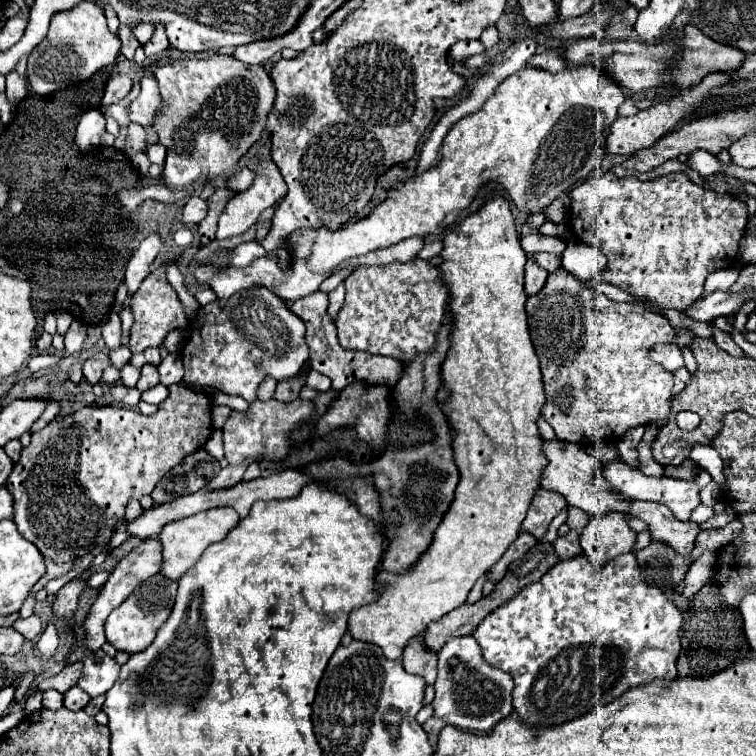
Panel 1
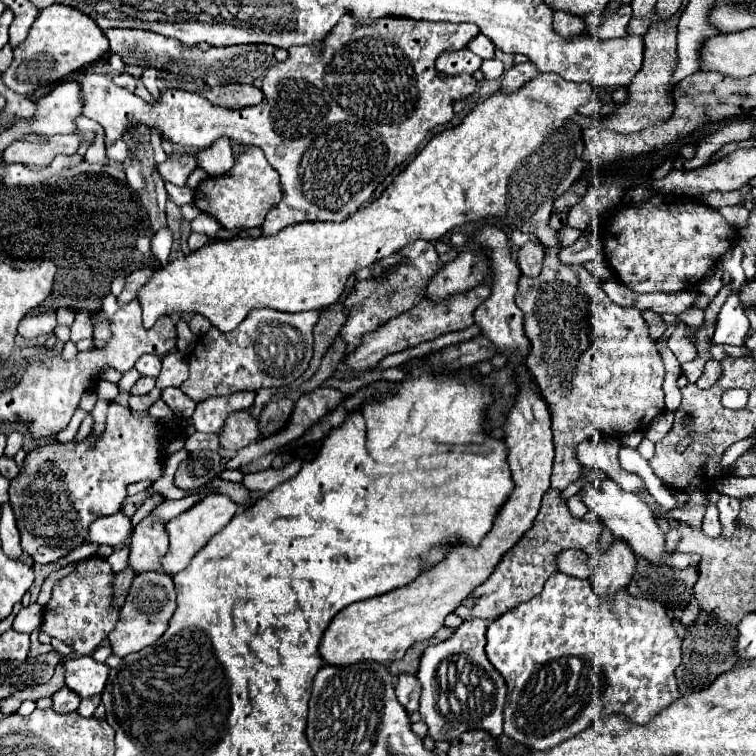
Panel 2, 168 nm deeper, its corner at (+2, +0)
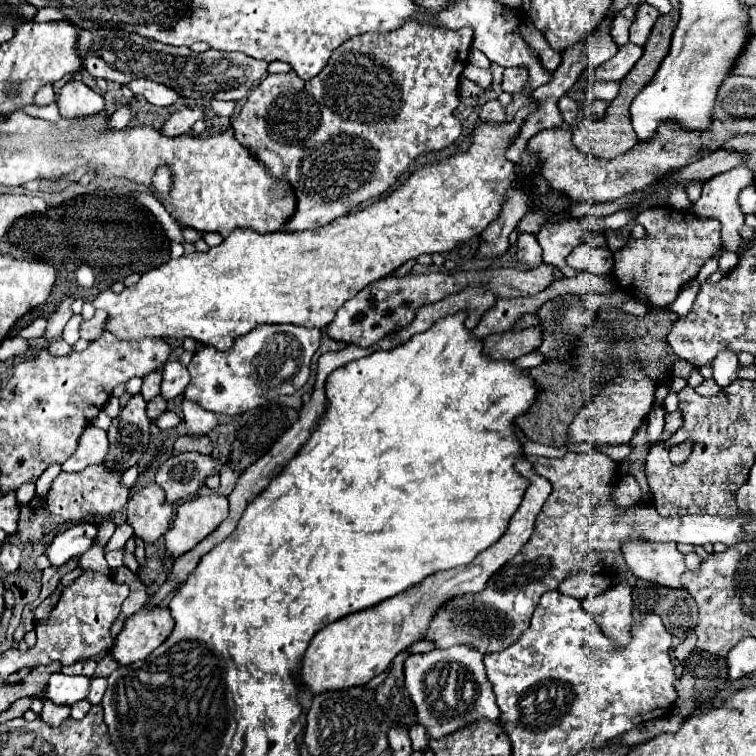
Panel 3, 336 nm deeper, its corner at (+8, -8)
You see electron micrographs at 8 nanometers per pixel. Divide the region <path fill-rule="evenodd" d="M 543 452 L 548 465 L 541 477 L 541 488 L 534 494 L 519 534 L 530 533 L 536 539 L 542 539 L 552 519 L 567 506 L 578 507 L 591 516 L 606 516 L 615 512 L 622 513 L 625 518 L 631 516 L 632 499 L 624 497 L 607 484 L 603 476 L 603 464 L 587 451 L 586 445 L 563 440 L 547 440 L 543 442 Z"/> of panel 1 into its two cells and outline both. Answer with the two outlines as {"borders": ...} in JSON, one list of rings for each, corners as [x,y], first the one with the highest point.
{"borders":[[[[563,440],[543,442],[543,452],[548,465],[541,477],[541,488],[558,492],[567,502],[567,506],[578,507],[589,515],[622,513],[629,518],[632,499],[624,497],[611,488],[603,476],[603,464],[587,451],[586,445],[570,443]]],[[[540,488],[537,494],[534,494],[519,534],[530,533],[536,539],[542,539],[552,519],[566,507],[567,502],[558,492]]]]}

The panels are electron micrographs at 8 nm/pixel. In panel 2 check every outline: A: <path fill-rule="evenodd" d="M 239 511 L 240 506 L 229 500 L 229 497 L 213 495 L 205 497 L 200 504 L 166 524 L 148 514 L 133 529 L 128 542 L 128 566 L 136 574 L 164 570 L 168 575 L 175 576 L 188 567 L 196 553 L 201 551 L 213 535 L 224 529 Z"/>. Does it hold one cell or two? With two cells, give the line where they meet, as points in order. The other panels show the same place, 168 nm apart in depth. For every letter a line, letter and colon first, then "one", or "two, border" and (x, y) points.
A: two, border (165, 524), (164, 528), (168, 538), (168, 547), (160, 559), (161, 569)

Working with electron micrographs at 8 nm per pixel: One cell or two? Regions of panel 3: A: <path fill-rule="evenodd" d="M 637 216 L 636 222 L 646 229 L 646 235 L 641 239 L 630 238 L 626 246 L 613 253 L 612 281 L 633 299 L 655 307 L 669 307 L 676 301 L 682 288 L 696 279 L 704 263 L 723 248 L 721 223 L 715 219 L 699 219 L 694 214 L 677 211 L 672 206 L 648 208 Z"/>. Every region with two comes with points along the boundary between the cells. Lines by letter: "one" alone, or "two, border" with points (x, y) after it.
A: one

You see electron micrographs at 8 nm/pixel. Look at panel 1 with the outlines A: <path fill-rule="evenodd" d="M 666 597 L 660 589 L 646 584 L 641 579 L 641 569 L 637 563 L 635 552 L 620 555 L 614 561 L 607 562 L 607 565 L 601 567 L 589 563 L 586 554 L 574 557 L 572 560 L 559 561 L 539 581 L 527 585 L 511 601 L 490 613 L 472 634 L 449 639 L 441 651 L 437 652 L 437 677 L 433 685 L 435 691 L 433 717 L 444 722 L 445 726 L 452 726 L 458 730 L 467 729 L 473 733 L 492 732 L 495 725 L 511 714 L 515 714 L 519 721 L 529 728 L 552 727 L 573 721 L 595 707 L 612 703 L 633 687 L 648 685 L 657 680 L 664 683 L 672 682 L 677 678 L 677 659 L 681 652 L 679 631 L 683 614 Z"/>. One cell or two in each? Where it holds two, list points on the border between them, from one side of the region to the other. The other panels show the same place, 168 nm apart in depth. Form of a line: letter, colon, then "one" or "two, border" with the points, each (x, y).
A: two, border (472, 634), (483, 658), (511, 677), (513, 713)

